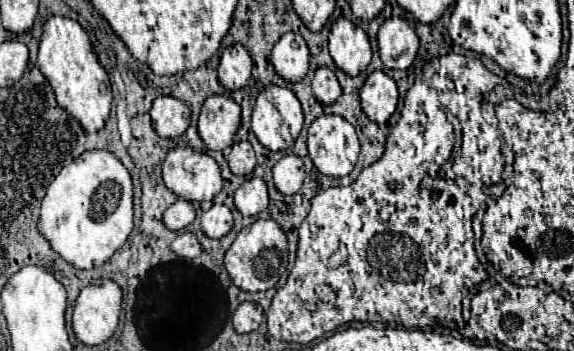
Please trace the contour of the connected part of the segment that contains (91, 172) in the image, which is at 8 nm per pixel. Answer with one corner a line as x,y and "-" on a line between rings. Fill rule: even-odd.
83,152
49,184
41,200
37,230
65,262
79,270
105,264
133,230
133,184
127,168
111,152

